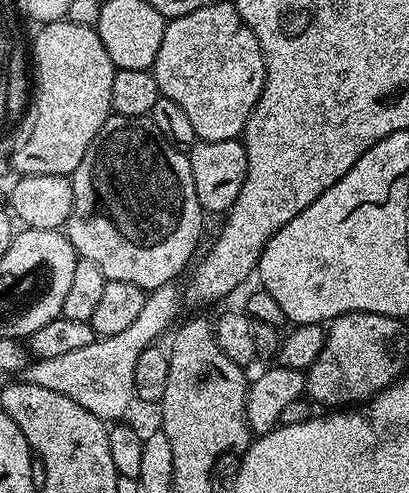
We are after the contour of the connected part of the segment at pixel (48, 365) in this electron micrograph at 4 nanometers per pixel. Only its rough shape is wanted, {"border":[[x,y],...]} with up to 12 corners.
{"border":[[182,293],[144,298],[126,331],[31,360],[23,381],[50,387],[105,423],[136,397],[134,367],[173,328]]}

